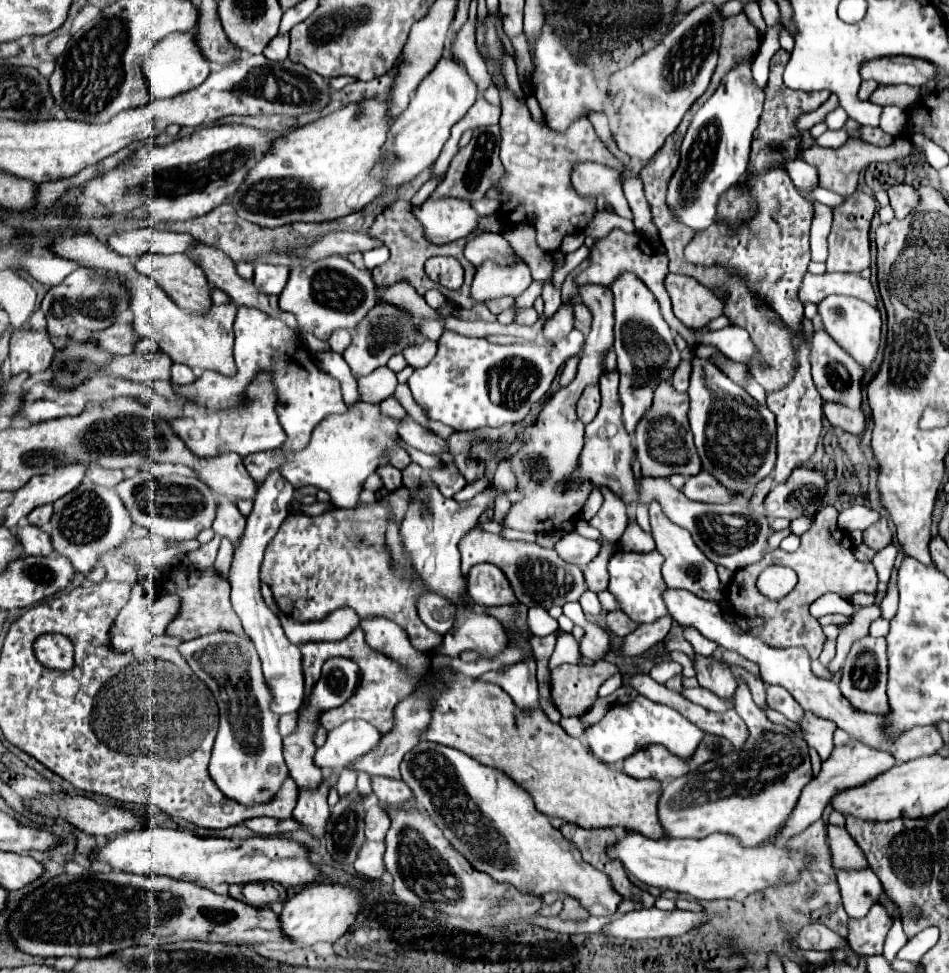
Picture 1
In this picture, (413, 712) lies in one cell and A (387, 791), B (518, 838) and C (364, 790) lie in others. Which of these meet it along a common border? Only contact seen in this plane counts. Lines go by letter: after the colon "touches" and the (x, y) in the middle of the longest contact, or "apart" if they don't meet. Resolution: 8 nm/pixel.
A: touches (386, 776)
B: touches (403, 758)
C: touches (365, 773)

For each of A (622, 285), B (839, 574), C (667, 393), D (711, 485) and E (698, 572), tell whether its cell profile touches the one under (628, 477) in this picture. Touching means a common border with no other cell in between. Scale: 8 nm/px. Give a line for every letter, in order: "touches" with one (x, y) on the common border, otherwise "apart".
A: touches (621, 410)
B: touches (752, 563)
C: touches (654, 476)
D: touches (703, 501)
E: touches (685, 529)

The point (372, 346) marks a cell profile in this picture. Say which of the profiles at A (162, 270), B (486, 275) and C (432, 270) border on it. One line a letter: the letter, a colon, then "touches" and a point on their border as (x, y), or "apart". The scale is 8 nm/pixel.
A: apart
B: apart
C: apart

